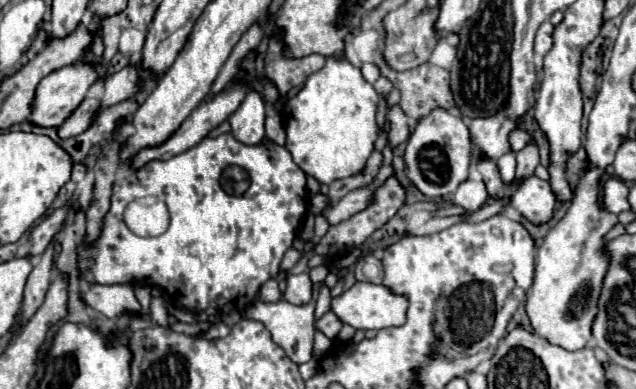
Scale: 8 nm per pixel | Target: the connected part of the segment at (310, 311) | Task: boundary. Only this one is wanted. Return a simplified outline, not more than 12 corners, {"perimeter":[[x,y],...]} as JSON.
{"perimeter":[[310,270],[310,304],[254,302],[246,318],[262,322],[294,364],[312,358],[314,306],[329,270]]}

